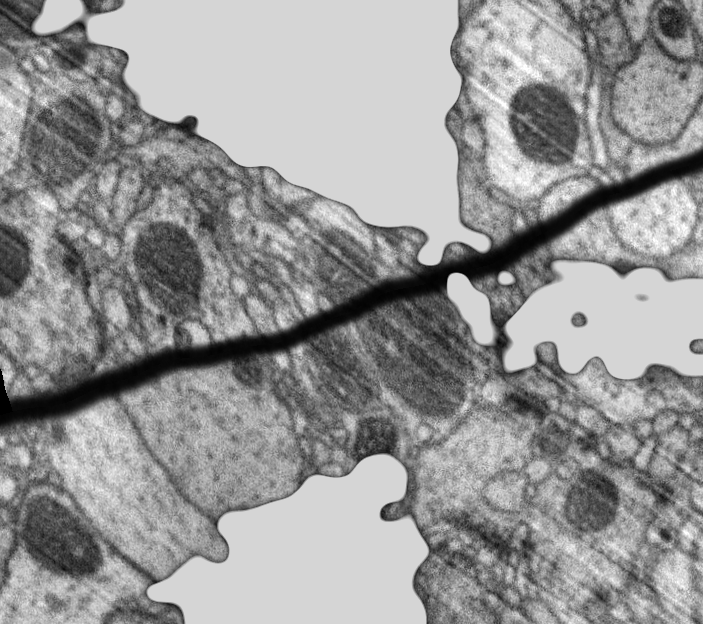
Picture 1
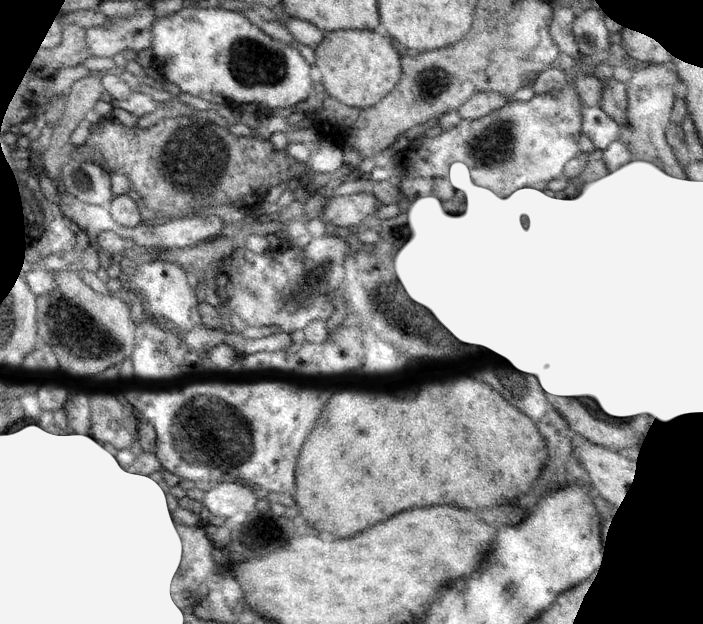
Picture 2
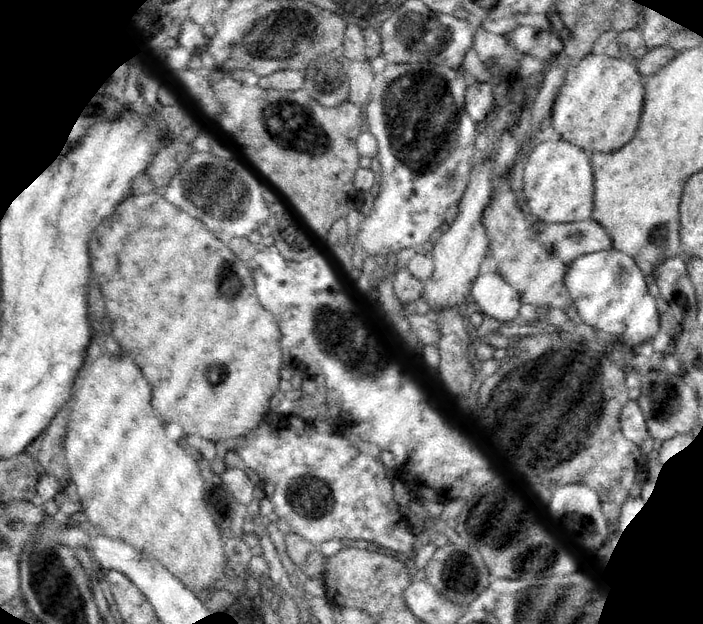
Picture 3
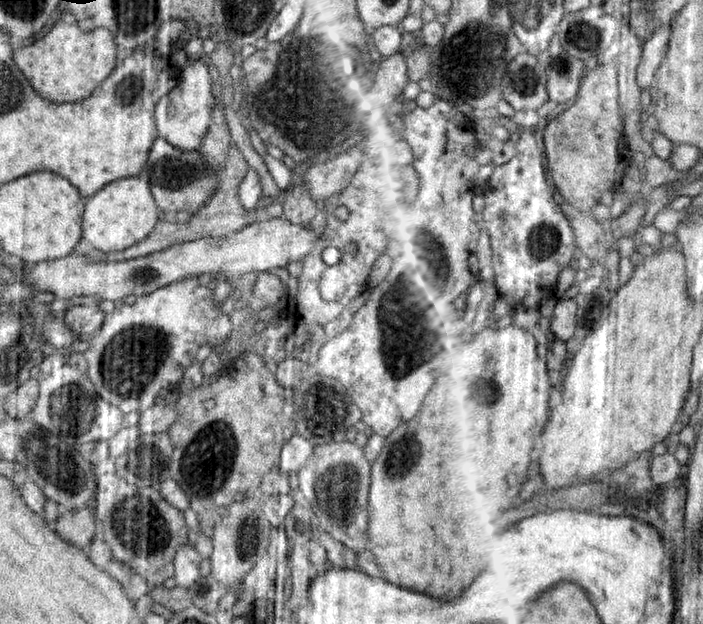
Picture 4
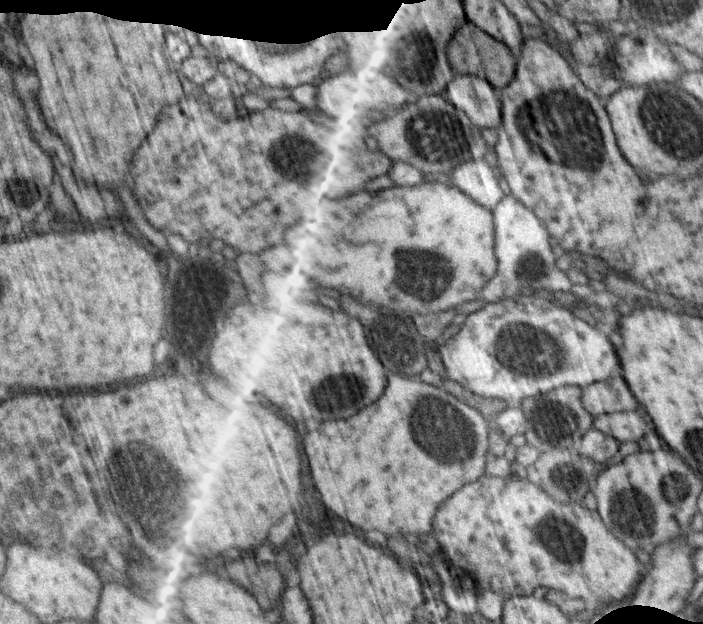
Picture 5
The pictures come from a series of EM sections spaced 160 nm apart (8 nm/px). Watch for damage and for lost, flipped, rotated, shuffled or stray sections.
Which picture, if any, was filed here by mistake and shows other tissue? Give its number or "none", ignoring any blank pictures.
5

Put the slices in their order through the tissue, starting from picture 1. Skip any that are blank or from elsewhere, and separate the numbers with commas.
1, 2, 3, 4

